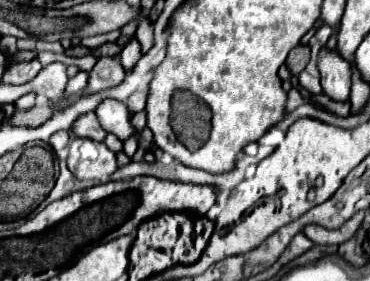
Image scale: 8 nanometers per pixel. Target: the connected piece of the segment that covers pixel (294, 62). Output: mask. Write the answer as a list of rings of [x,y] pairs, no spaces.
[[[300,44],[300,46],[296,46],[296,48],[288,54],[286,66],[288,66],[290,74],[296,76],[296,74],[300,74],[300,72],[306,68],[308,60],[310,60],[310,46],[308,46],[308,44],[306,44],[306,46]]]

